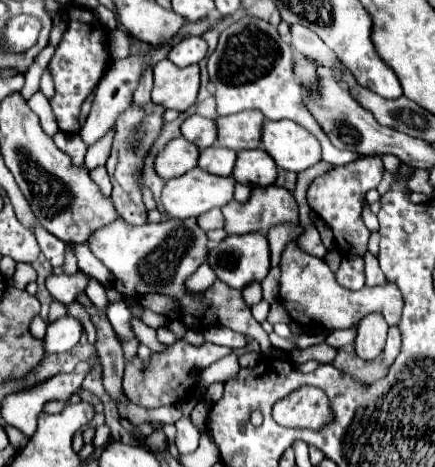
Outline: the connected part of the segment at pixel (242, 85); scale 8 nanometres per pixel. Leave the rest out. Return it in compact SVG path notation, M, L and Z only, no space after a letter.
M241 17L233 25L229 25L221 37L217 49L209 57L209 77L215 83L215 99L217 99L217 113L219 115L233 115L245 109L259 109L269 121L279 119L291 119L299 125L303 125L307 131L311 131L321 147L323 147L323 161L331 163L333 167L347 165L351 161L357 161L365 155L357 155L355 151L341 151L333 147L327 139L327 135L317 127L315 119L309 115L301 101L301 83L297 81L297 75L293 73L293 47L285 43L277 29L257 17Z

